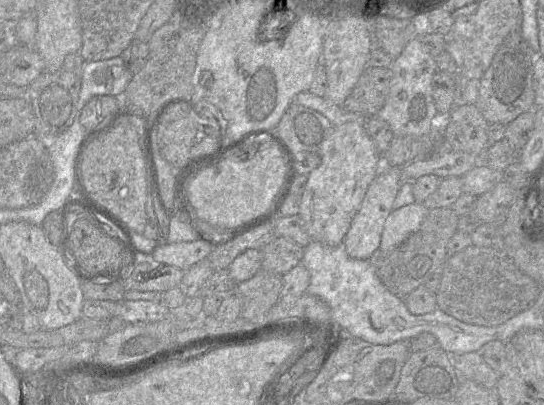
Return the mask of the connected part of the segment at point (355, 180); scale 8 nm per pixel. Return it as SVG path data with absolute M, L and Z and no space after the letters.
M349 121L333 126L329 136L320 144L318 165L307 175L306 187L301 195L299 216L312 241L328 246L337 246L349 230L351 221L357 213L369 185L383 167L383 156L376 149L372 139L364 129L363 121Z

